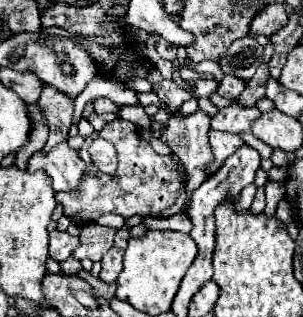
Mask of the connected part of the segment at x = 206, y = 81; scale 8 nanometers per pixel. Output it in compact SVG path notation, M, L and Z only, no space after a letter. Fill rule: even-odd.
M199 78L199 80L195 82L195 92L193 92L193 96L195 96L195 98L209 96L211 92L217 90L217 86L219 86L219 82L217 82L215 78Z

